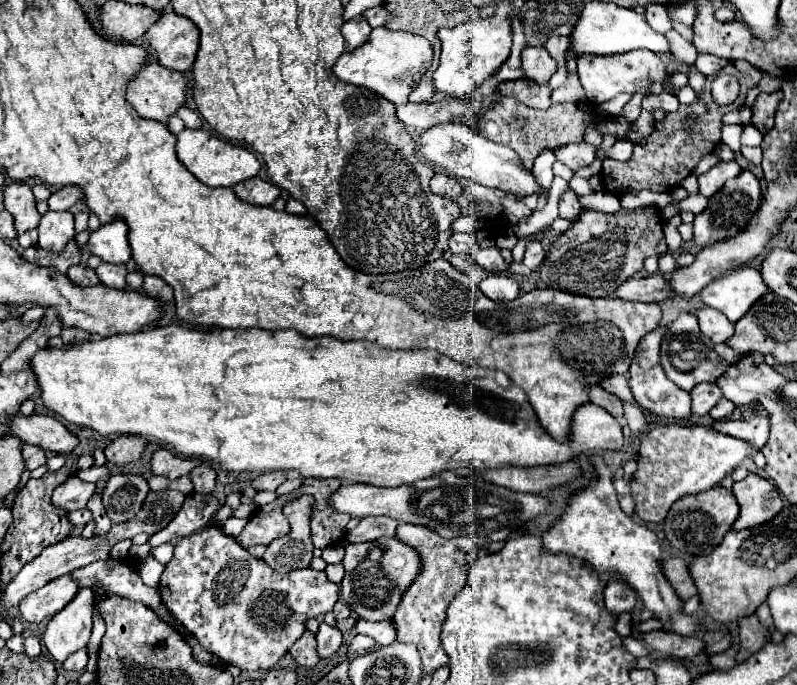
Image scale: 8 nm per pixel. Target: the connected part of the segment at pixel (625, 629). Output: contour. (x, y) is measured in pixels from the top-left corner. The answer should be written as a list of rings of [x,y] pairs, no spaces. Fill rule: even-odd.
[[[622,614],[622,616],[618,616],[616,632],[618,632],[622,638],[628,638],[628,636],[630,636],[630,628],[632,628],[632,618],[630,618],[630,614]]]

